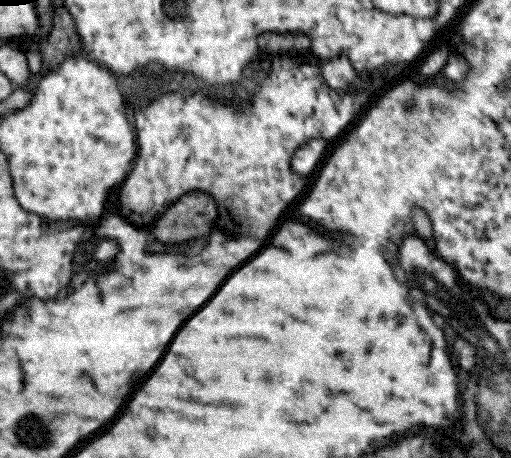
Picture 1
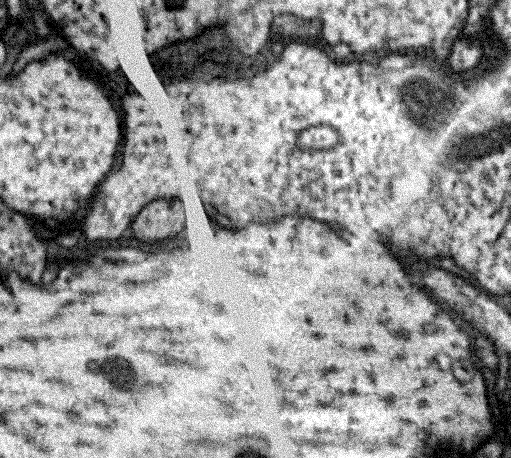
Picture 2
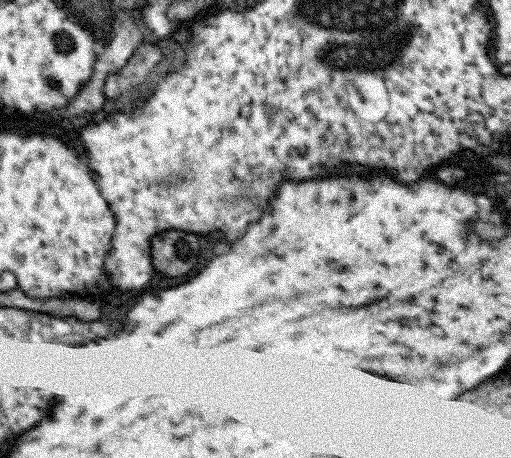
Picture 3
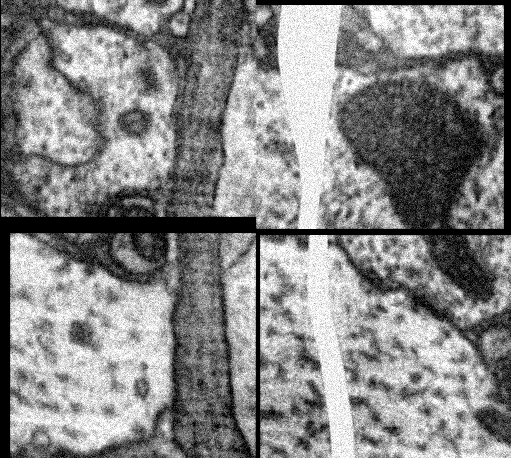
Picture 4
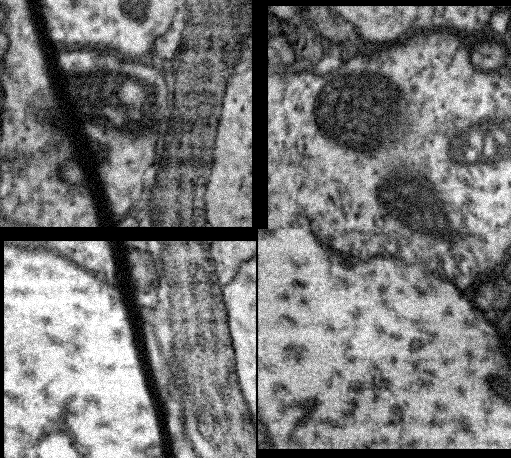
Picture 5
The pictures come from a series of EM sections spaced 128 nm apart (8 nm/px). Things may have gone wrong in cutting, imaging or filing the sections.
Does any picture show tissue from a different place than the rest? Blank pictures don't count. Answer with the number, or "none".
none

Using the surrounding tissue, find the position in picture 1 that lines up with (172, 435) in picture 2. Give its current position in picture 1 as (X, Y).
(160, 435)

